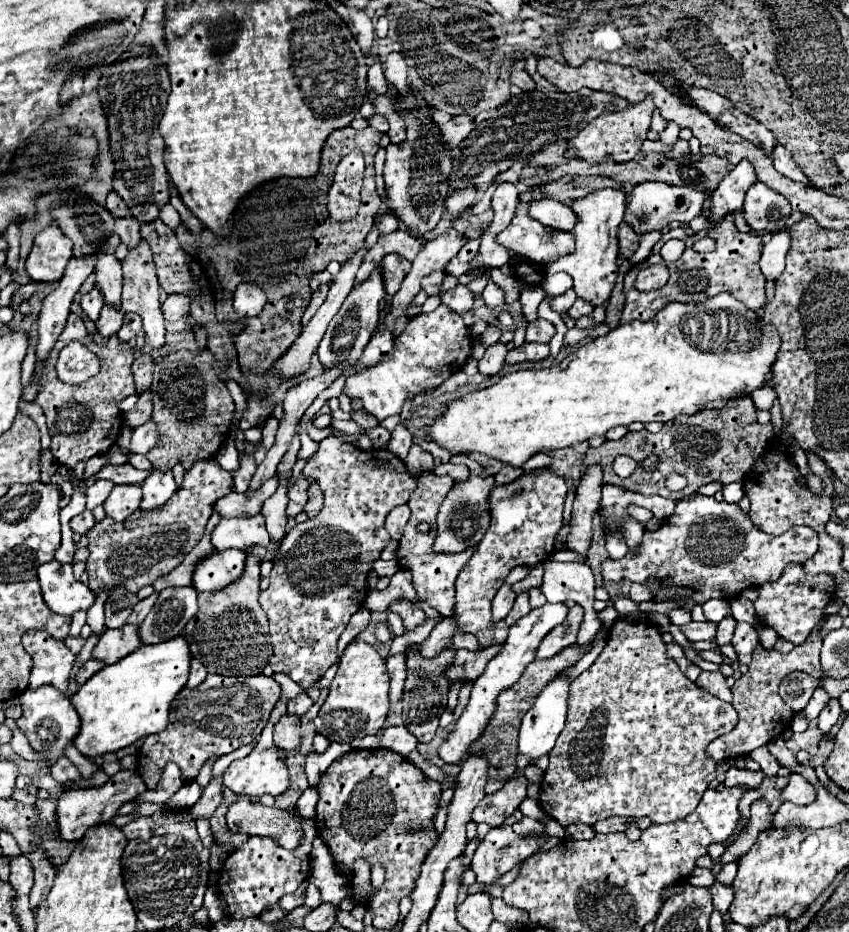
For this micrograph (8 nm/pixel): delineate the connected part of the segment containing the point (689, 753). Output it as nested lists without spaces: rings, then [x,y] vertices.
[[[618,618],[616,624],[610,628],[606,646],[600,652],[600,656],[596,658],[596,662],[586,672],[582,672],[578,678],[574,678],[570,682],[568,718],[566,718],[564,730],[560,732],[560,736],[556,740],[556,746],[548,754],[550,756],[550,766],[544,772],[544,782],[548,786],[540,786],[540,806],[546,812],[546,816],[558,820],[562,826],[578,824],[578,822],[594,826],[598,820],[604,820],[604,818],[610,818],[610,816],[636,816],[636,818],[648,816],[652,822],[658,822],[658,824],[674,822],[678,818],[684,818],[690,812],[694,812],[694,808],[698,806],[698,802],[700,802],[702,794],[706,792],[708,784],[716,778],[716,762],[706,754],[706,746],[714,738],[730,732],[736,726],[736,722],[738,722],[738,714],[728,702],[722,702],[716,696],[710,696],[710,692],[702,692],[702,688],[698,688],[696,682],[688,680],[680,672],[678,664],[672,658],[668,658],[666,642],[662,640],[660,630],[650,620]]]

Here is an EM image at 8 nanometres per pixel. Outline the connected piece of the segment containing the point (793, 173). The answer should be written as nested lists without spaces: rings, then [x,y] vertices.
[[[776,144],[776,146],[774,146],[772,162],[774,162],[774,168],[776,168],[780,174],[784,174],[784,176],[788,176],[788,178],[792,178],[792,180],[796,180],[796,182],[810,184],[810,180],[804,176],[804,172],[798,168],[798,164],[792,160],[790,152],[788,152],[782,144]]]

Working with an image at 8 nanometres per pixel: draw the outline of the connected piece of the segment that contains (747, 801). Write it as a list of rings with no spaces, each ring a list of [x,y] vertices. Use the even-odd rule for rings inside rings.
[[[759,789],[751,790],[750,792],[747,792],[746,794],[744,794],[744,796],[741,798],[739,802],[740,815],[743,818],[747,818],[747,820],[749,820],[751,804],[754,801],[760,799],[762,796],[763,796],[763,792],[760,791]]]

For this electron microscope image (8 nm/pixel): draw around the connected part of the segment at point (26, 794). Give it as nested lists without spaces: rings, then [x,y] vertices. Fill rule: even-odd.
[[[30,786],[30,788],[24,788],[24,790],[14,790],[14,800],[18,800],[18,802],[24,802],[24,804],[32,804],[34,800],[36,800],[36,790],[38,788],[34,788],[34,786]]]

